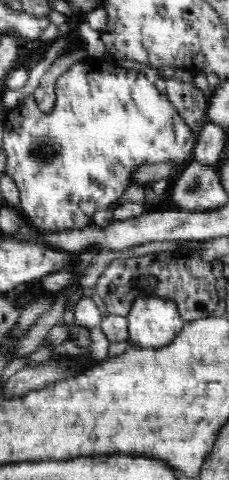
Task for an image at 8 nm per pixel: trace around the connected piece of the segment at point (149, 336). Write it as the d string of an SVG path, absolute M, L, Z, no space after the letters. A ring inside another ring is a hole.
M162 297L135 299L126 318L129 342L141 348L167 346L186 323L177 304Z

